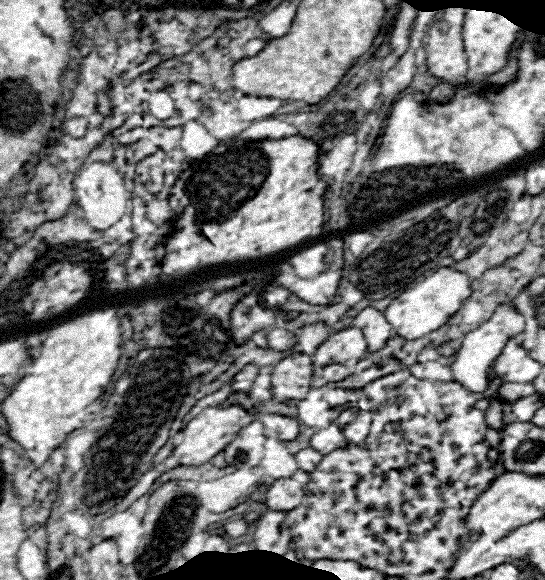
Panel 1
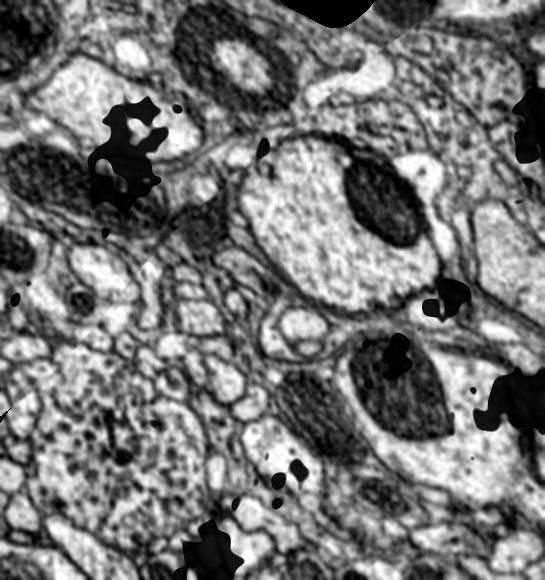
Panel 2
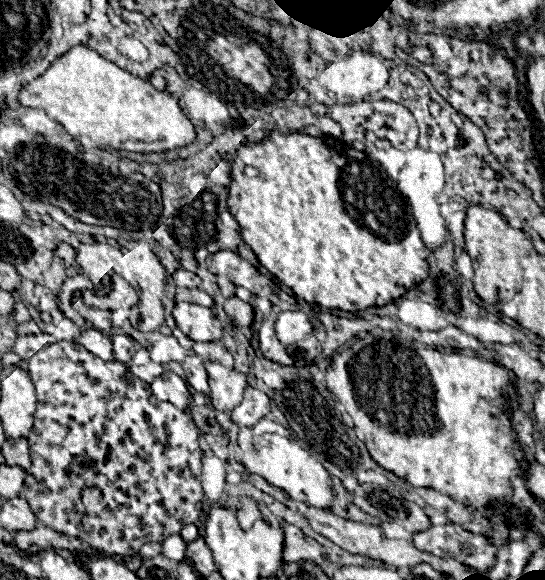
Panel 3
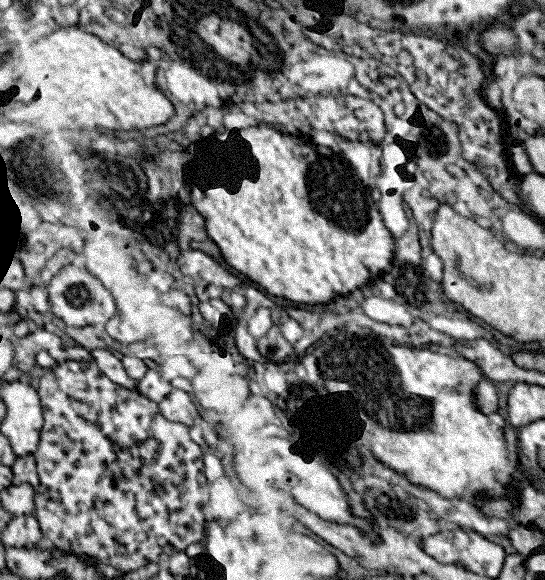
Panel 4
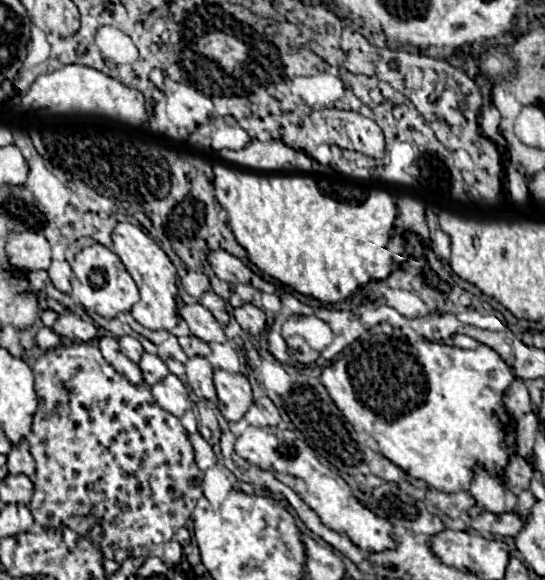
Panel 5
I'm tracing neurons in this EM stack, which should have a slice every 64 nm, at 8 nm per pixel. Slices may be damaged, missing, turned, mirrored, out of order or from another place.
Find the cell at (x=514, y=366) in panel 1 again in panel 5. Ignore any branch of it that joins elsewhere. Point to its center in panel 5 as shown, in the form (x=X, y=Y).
(x=255, y=553)

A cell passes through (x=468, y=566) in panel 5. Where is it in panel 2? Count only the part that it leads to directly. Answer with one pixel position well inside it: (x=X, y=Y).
(x=446, y=539)

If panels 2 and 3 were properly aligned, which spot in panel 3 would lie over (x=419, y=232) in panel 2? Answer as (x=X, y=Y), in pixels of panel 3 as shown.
(x=416, y=235)

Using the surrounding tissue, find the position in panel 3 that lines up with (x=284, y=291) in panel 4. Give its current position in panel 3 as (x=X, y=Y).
(x=311, y=293)

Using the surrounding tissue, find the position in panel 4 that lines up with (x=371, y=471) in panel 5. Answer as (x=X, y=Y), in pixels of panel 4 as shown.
(x=371, y=472)

